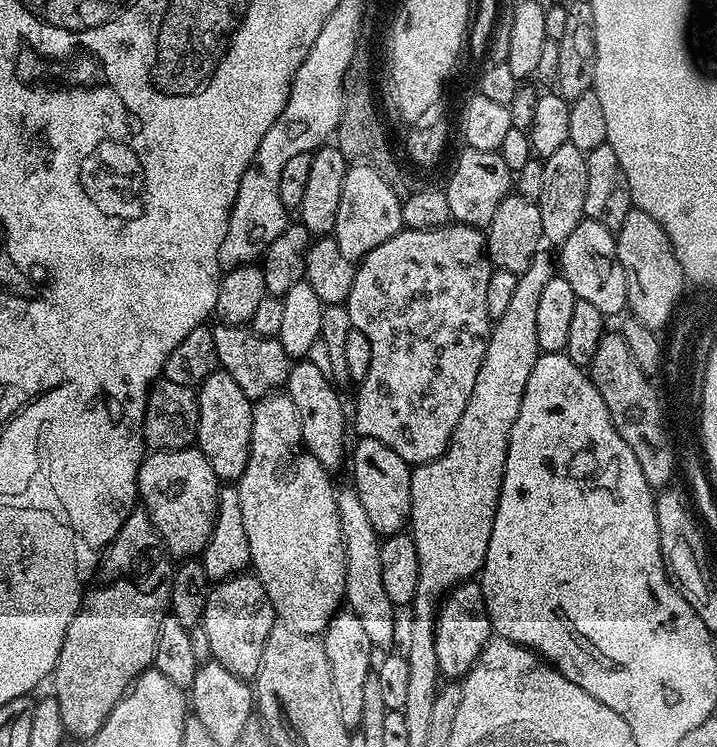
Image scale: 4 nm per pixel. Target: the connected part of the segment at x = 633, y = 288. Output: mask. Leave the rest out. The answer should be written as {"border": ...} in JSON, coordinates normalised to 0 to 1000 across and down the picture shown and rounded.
{"border":[[[883,277],[873,286],[858,317],[862,351],[868,351],[876,379],[876,412],[880,422],[904,439],[921,442],[922,428],[932,420],[936,403],[941,402],[948,383],[948,364],[943,349],[937,348],[932,324],[921,305],[909,299],[909,292],[890,277]]]}

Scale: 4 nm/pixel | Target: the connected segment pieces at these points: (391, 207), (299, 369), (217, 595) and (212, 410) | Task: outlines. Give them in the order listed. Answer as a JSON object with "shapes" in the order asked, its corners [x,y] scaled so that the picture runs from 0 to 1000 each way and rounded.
{"shapes":[[[[492,218],[477,244],[477,265],[471,270],[471,292],[466,297],[466,315],[477,341],[494,351],[506,348],[522,329],[533,329],[538,319],[550,319],[563,305],[561,268],[545,252],[543,237],[534,236],[513,220]]],[[[418,479],[403,491],[402,511],[399,515],[399,529],[404,538],[416,549],[418,561],[418,580],[424,588],[424,598],[450,627],[467,629],[467,627],[481,625],[483,621],[483,594],[480,600],[480,541],[474,537],[474,530],[469,526],[470,518],[455,501],[438,490],[427,479]]],[[[322,771],[291,786],[282,838],[287,843],[287,855],[293,858],[296,882],[315,892],[321,902],[343,912],[356,908],[360,892],[365,892],[365,870],[371,870],[371,854],[377,854],[386,835],[385,818],[361,771]]],[[[303,495],[282,511],[273,525],[276,538],[276,570],[272,598],[293,618],[303,644],[332,645],[349,613],[349,576],[351,574],[353,537],[338,527],[338,517],[321,506],[321,501]]]]}

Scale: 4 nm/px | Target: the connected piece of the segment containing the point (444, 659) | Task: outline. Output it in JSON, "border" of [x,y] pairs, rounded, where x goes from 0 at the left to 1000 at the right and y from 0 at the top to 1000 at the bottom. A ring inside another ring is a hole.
{"border":[[[649,779],[630,788],[618,799],[608,822],[605,876],[611,876],[611,897],[615,906],[625,913],[636,913],[651,905],[688,850],[686,834],[668,780]]]}

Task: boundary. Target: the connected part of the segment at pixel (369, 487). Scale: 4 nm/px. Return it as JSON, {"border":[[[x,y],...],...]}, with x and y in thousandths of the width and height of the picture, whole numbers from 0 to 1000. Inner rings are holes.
{"border":[[[502,584],[498,594],[488,600],[488,627],[491,643],[499,667],[505,667],[505,679],[516,693],[516,704],[531,720],[559,716],[570,705],[575,695],[572,672],[572,640],[575,627],[544,597],[527,592],[527,586]]]}

